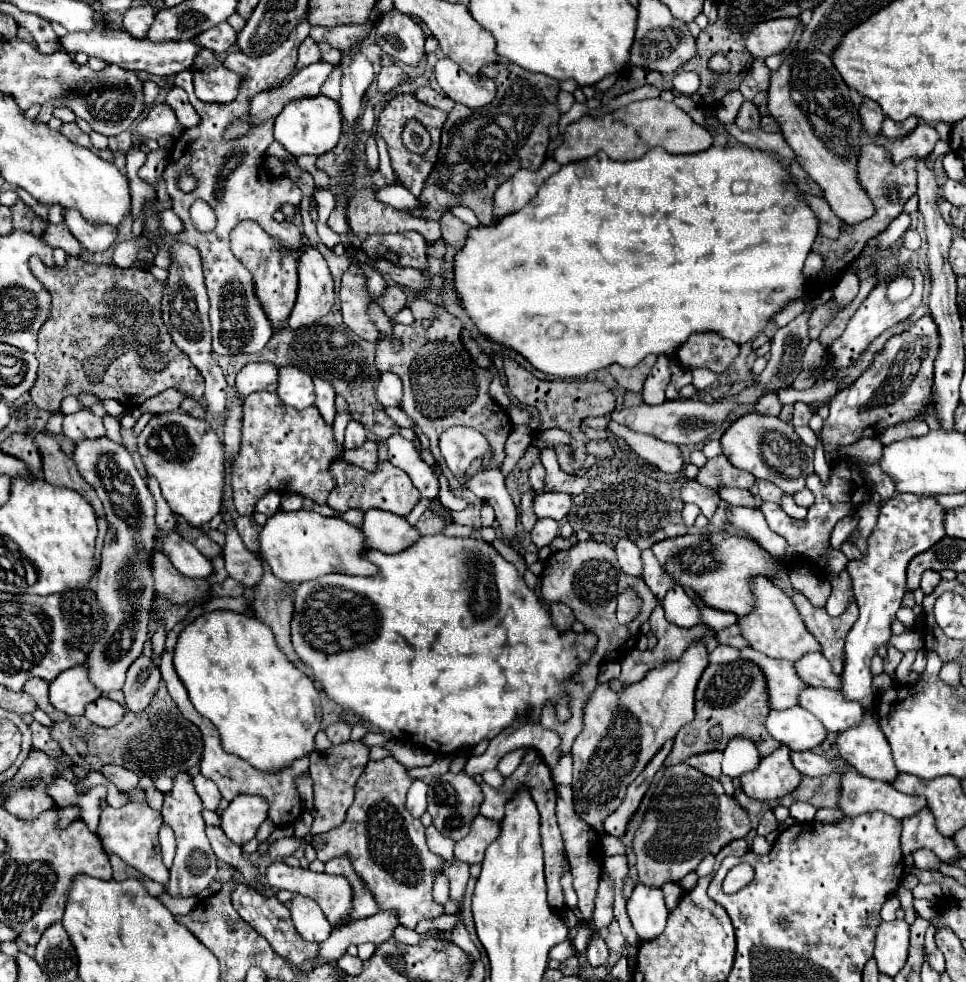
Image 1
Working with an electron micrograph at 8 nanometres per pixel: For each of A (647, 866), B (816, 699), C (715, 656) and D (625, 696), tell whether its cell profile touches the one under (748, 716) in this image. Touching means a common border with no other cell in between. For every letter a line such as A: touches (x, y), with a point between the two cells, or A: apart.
A: touches (675, 764)
B: apart
C: touches (724, 663)
D: touches (693, 704)

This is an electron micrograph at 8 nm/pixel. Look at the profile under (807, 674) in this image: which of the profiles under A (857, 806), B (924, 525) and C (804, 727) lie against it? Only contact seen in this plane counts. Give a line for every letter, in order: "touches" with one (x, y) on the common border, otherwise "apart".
A: apart
B: touches (840, 681)
C: apart

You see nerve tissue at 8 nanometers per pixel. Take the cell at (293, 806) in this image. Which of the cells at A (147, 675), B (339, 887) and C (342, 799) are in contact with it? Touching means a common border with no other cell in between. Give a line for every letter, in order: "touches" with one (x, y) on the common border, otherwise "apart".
A: touches (161, 675)
B: apart
C: touches (309, 763)

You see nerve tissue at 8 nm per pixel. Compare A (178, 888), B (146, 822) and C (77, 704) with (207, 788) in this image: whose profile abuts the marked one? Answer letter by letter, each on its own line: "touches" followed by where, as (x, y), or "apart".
A: touches (197, 793)
B: apart
C: apart

